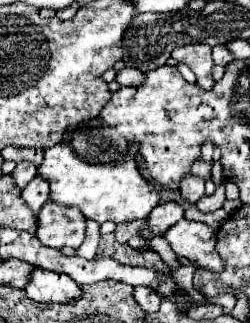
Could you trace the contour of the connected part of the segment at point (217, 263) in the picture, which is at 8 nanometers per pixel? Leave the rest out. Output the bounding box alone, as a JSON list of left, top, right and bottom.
[164,220,224,272]

